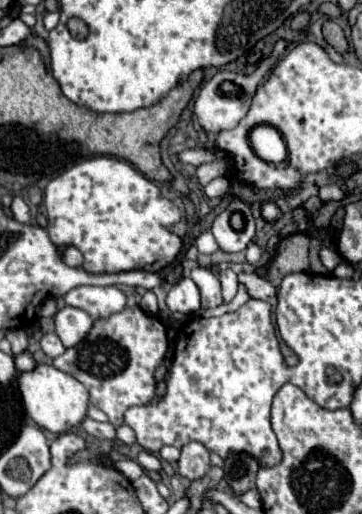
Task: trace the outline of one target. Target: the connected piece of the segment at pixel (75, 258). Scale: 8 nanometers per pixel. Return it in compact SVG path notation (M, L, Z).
M68 247L68 249L66 249L66 253L64 253L64 263L66 263L68 267L80 267L82 261L84 261L84 257L82 257L82 253L80 253L76 247Z

